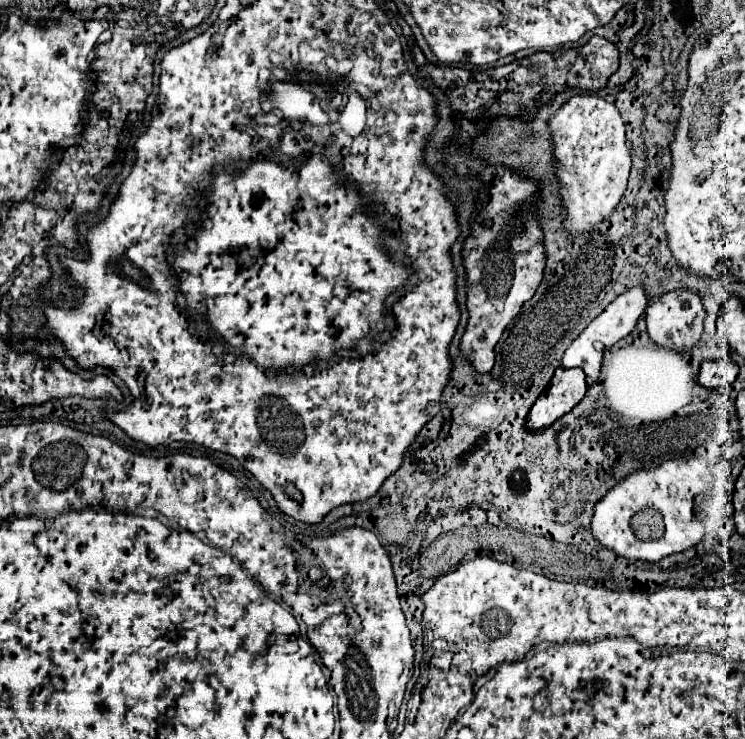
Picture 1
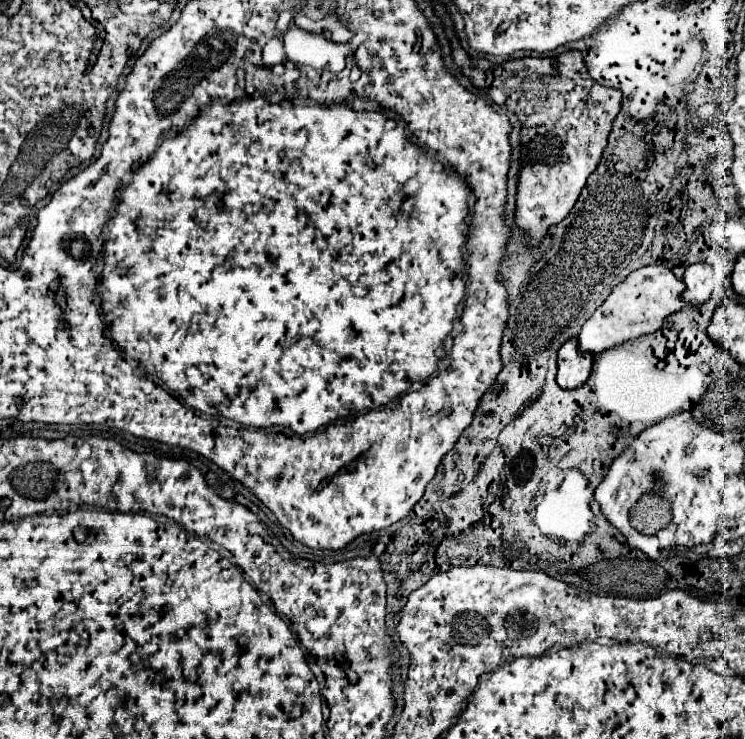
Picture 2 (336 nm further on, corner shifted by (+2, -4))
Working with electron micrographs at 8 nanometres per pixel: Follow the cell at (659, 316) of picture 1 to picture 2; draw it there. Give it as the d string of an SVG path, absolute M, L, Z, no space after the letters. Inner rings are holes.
M693 263L687 267L683 275L683 283L687 285L681 297L691 303L695 309L701 307L713 291L713 269L705 263Z

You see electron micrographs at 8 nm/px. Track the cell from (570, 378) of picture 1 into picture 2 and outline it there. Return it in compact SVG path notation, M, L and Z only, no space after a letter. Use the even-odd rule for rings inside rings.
M569 339L557 355L557 383L563 389L577 389L581 387L591 375L591 361L589 353L581 355L577 351L577 339Z

